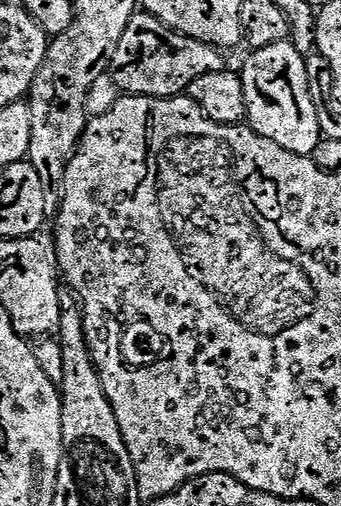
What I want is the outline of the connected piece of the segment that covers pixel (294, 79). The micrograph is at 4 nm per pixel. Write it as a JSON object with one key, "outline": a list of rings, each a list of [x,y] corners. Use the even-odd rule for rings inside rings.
{"outline":[[[291,39],[274,42],[274,46],[257,48],[242,67],[244,93],[248,103],[247,123],[259,136],[278,142],[286,150],[299,156],[311,157],[322,138],[318,110],[310,98],[308,62]]]}

